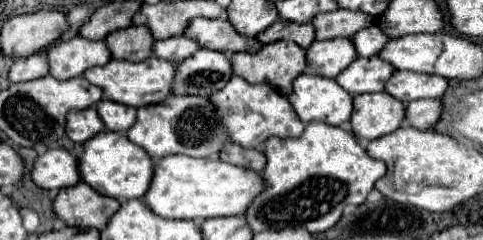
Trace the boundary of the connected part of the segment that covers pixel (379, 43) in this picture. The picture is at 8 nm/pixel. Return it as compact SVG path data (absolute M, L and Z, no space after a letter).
M371 25L367 29L361 29L355 37L353 43L357 47L357 53L361 57L373 57L379 55L379 51L385 47L385 43L389 41L389 37L385 37L385 33L381 33L381 29L377 25Z

